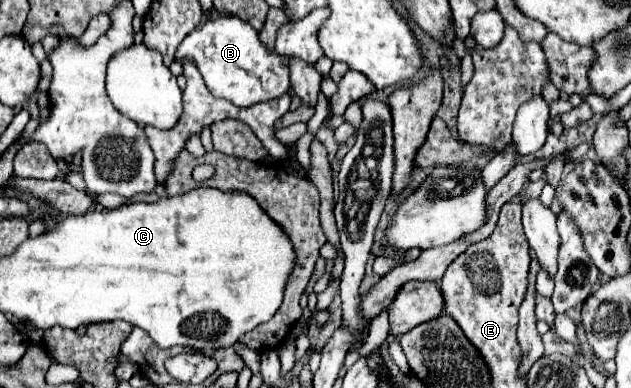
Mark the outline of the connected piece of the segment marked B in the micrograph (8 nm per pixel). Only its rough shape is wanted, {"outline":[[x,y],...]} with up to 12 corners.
{"outline":[[215,16],[177,50],[237,106],[289,90],[289,58],[237,16]]}

